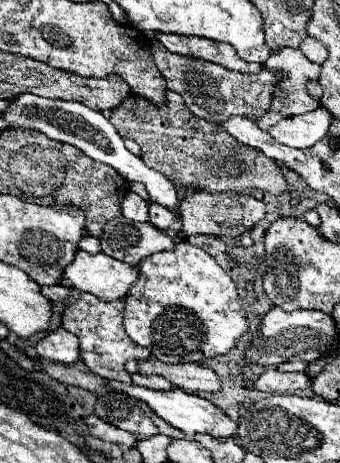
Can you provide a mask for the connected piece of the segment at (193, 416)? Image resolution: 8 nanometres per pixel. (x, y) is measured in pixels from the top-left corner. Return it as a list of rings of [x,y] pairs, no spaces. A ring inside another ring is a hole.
[[[111,381],[111,383],[113,383],[113,387],[117,391],[123,391],[127,395],[135,397],[135,399],[145,401],[161,419],[165,419],[167,423],[171,423],[173,427],[181,429],[187,435],[207,433],[207,435],[213,435],[213,437],[219,437],[219,439],[237,435],[237,427],[239,427],[237,421],[233,421],[225,411],[221,411],[219,407],[215,407],[211,401],[207,401],[203,397],[185,393],[185,391],[177,389],[177,387],[173,387],[169,391],[153,391],[153,389],[145,389],[145,387],[137,387],[137,385],[125,385],[125,383],[117,383],[117,381]]]

